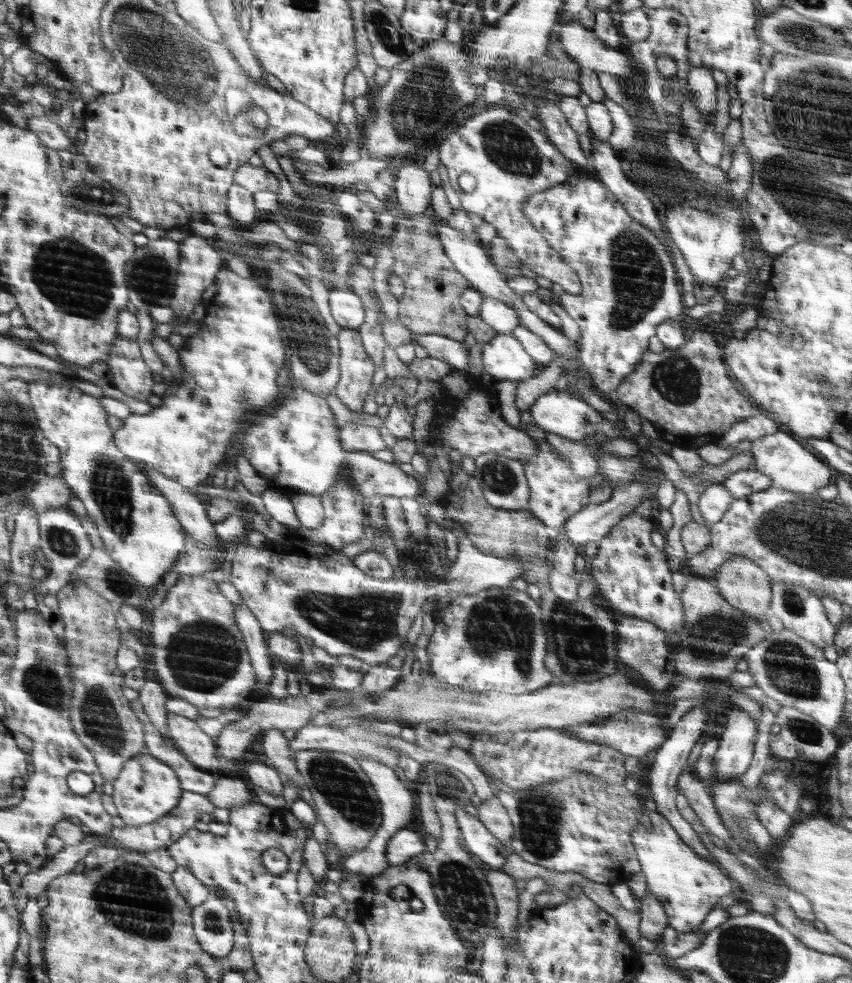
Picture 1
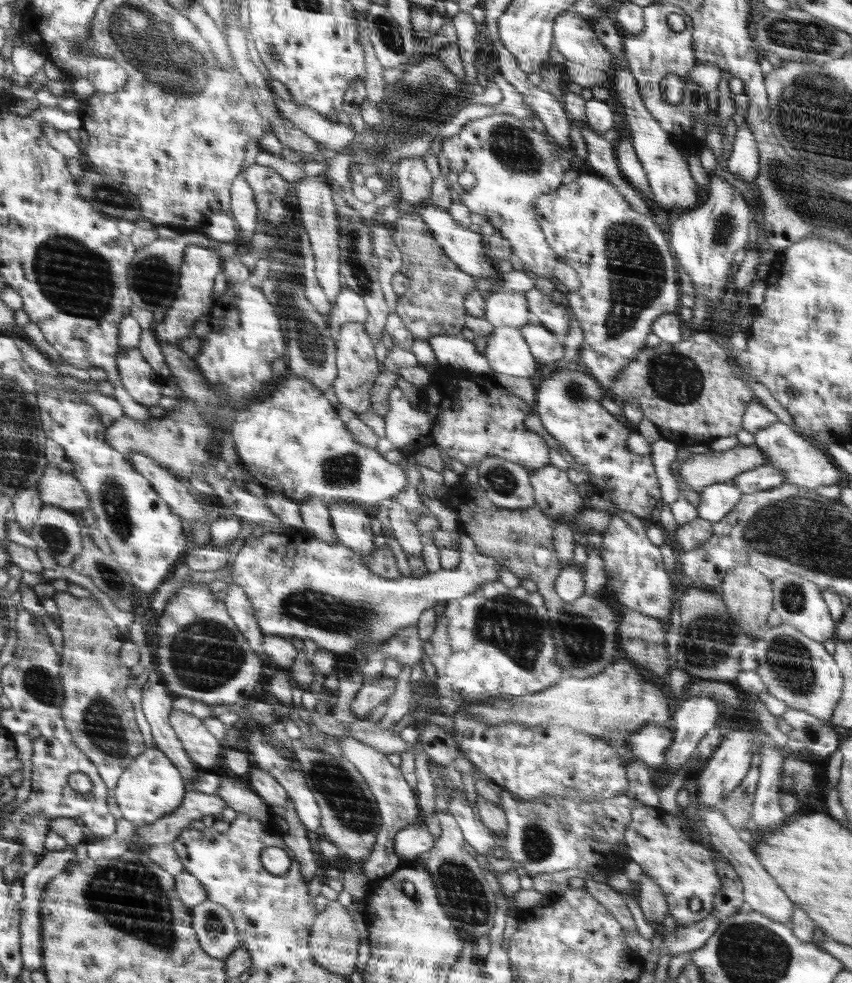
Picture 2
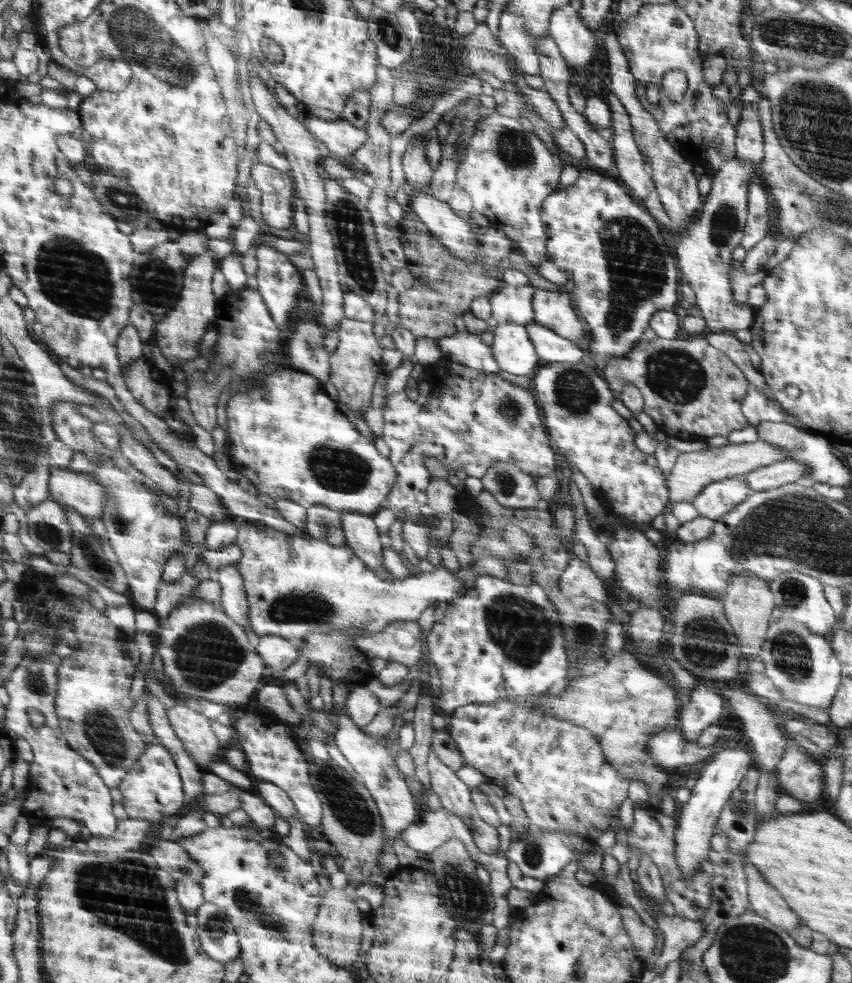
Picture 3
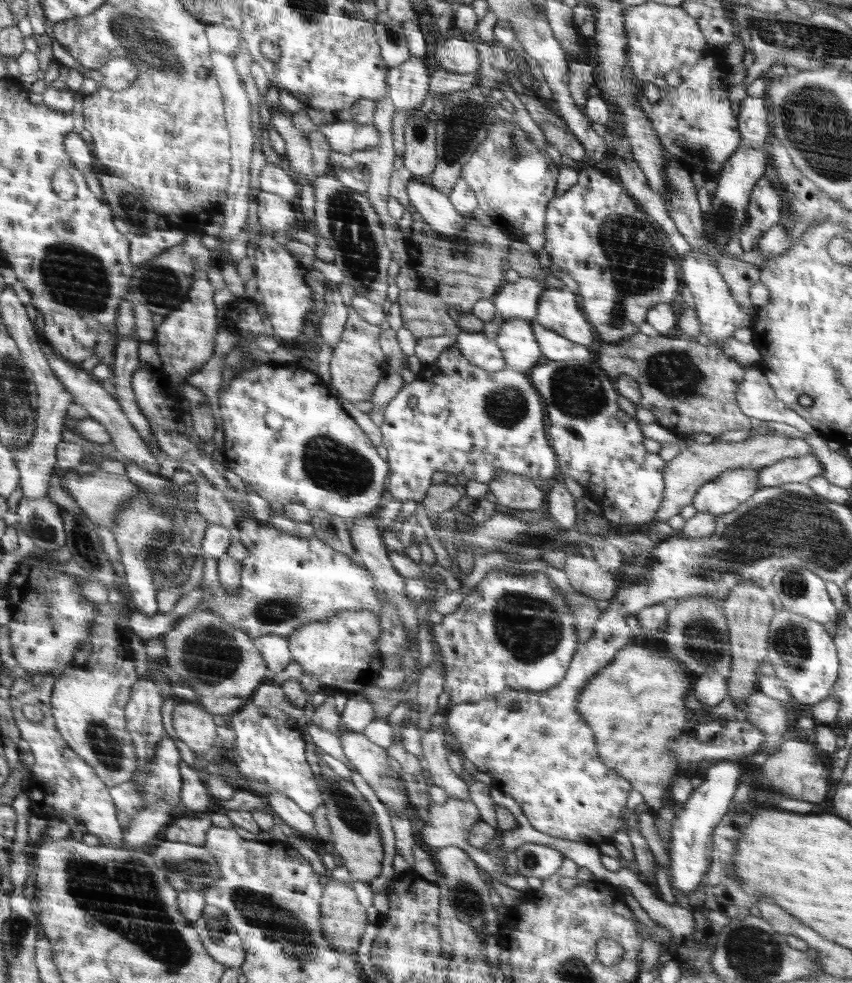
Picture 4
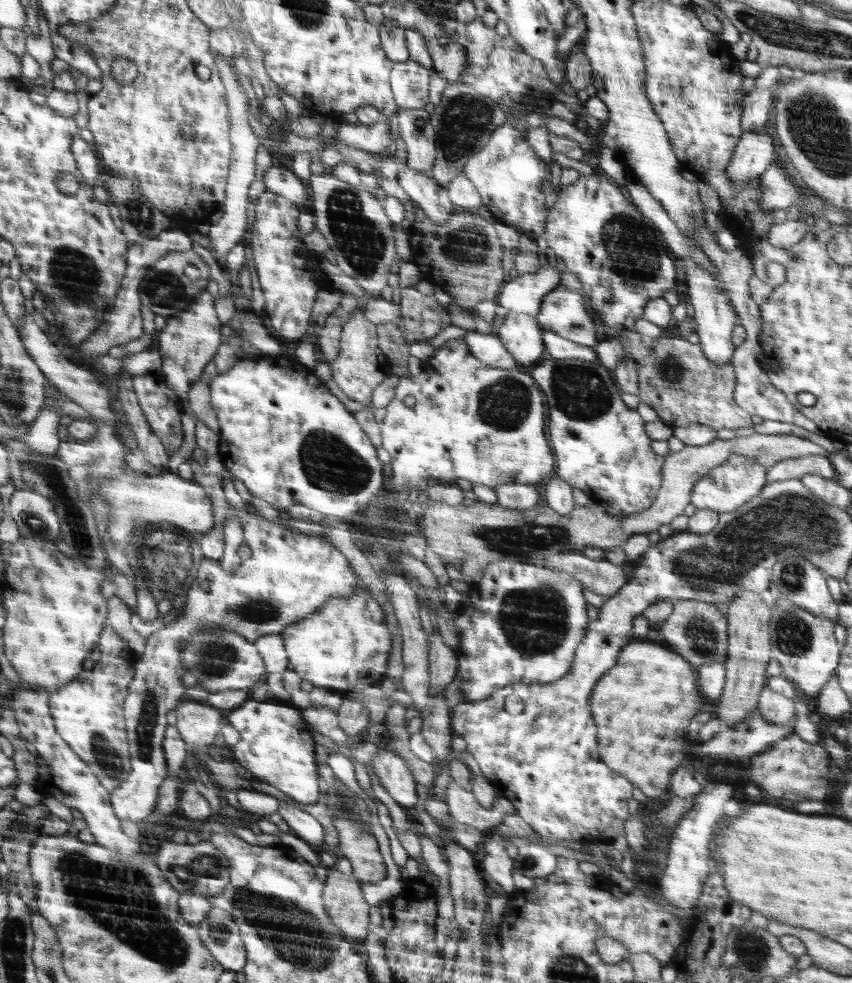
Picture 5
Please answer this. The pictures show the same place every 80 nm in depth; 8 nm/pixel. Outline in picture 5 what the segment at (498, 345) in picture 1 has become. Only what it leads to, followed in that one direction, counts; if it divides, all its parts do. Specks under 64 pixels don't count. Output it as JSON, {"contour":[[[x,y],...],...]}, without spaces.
{"contour":[[[509,312],[500,325],[498,338],[522,367],[546,357],[542,334],[544,329],[534,315]]]}

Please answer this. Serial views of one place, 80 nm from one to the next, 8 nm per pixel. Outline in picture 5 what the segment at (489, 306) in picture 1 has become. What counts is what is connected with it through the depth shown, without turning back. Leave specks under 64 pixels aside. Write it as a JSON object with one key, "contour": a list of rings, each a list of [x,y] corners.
{"contour":[[[543,260],[543,263],[536,274],[519,275],[516,280],[507,282],[505,288],[502,289],[501,296],[494,301],[498,306],[506,308],[508,312],[517,312],[518,314],[530,314],[536,316],[541,310],[541,302],[544,298],[560,286],[559,274],[560,268],[557,266],[550,267],[550,265]]]}

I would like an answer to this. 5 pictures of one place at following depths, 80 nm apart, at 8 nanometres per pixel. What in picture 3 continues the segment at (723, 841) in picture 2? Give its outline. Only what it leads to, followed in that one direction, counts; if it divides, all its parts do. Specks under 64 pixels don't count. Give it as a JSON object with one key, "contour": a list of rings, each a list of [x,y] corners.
{"contour":[[[741,856],[742,866],[744,866],[744,874],[746,883],[748,883],[748,901],[750,902],[750,910],[768,920],[774,926],[778,926],[784,932],[792,932],[798,928],[800,918],[786,906],[784,898],[778,894],[778,890],[774,890],[774,886],[770,886],[762,873],[756,870],[756,866],[750,866],[750,862],[746,862],[746,858]]]}

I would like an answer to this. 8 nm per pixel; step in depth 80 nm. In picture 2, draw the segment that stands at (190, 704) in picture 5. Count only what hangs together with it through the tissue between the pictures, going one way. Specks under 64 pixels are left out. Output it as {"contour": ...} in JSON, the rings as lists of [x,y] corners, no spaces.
{"contour":[[[172,709],[169,714],[169,723],[176,736],[180,739],[188,756],[202,771],[209,768],[224,768],[226,761],[220,756],[220,742],[205,726],[203,719],[193,714]]]}

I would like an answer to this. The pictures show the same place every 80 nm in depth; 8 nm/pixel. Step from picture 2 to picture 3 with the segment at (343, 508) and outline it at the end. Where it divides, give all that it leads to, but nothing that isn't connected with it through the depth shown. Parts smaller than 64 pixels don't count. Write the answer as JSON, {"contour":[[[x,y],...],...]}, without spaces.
{"contour":[[[340,513],[341,527],[346,546],[382,579],[395,581],[396,578],[382,564],[384,548],[373,517],[362,513]]]}

